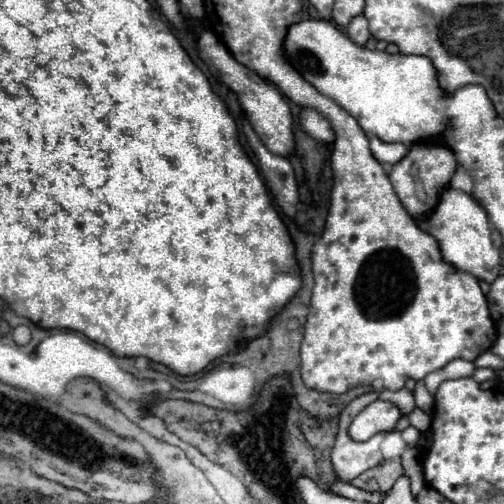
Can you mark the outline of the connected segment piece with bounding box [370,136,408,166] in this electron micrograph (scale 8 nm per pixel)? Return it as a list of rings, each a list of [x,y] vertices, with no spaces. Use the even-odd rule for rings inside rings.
[[[376,136],[370,138],[370,150],[380,164],[388,164],[388,166],[396,164],[408,152],[404,144],[384,144],[384,140],[376,140]]]

